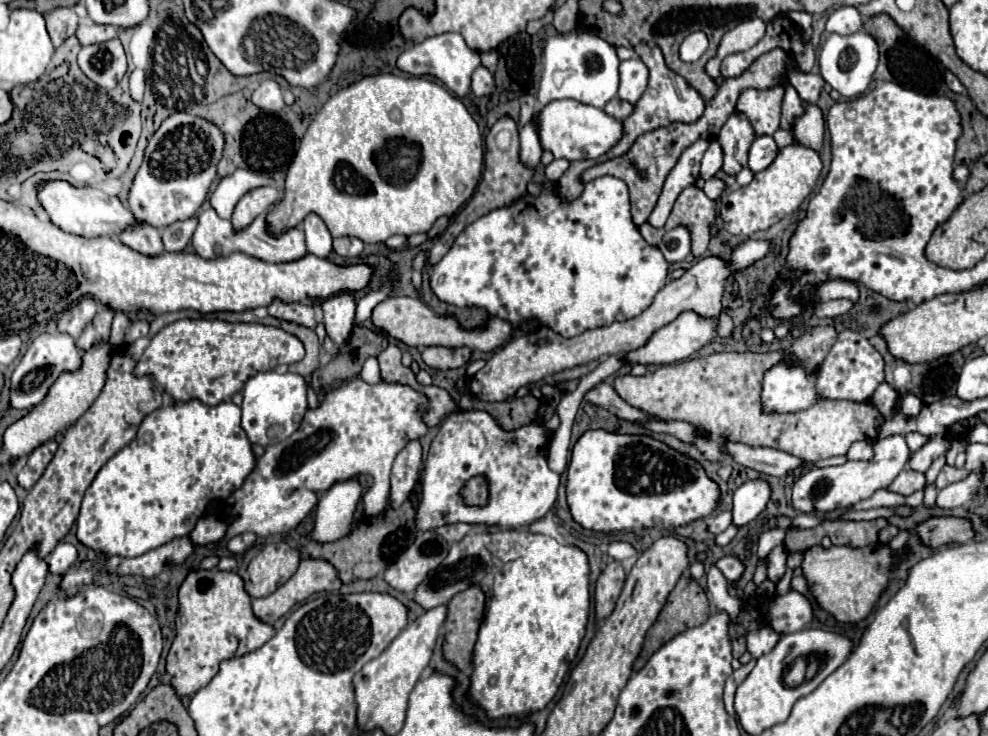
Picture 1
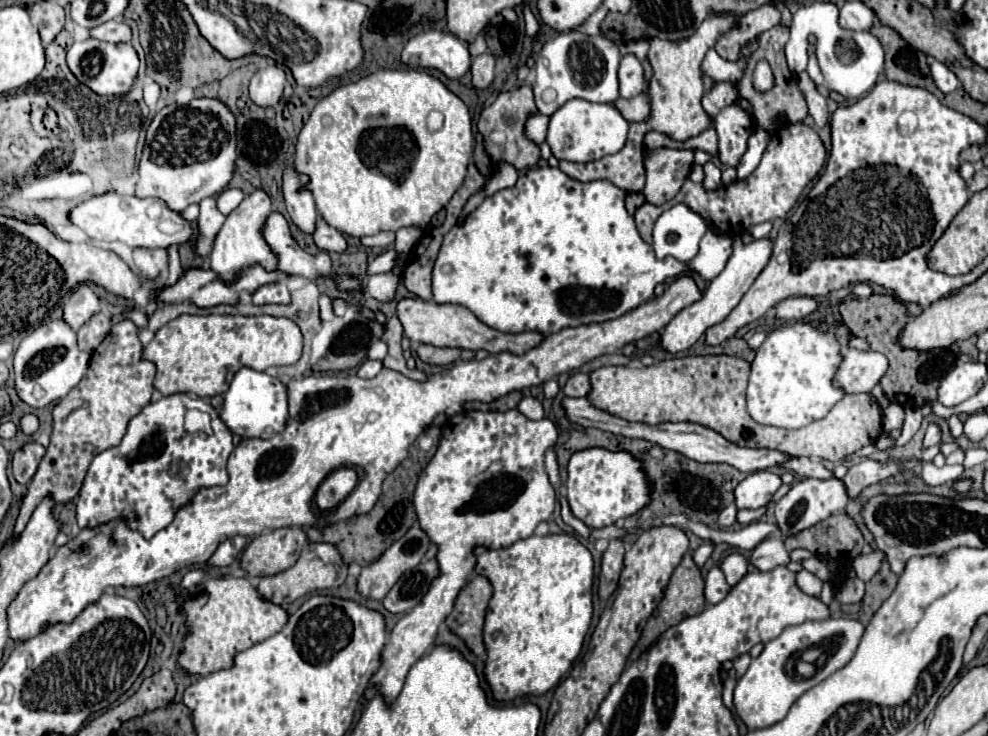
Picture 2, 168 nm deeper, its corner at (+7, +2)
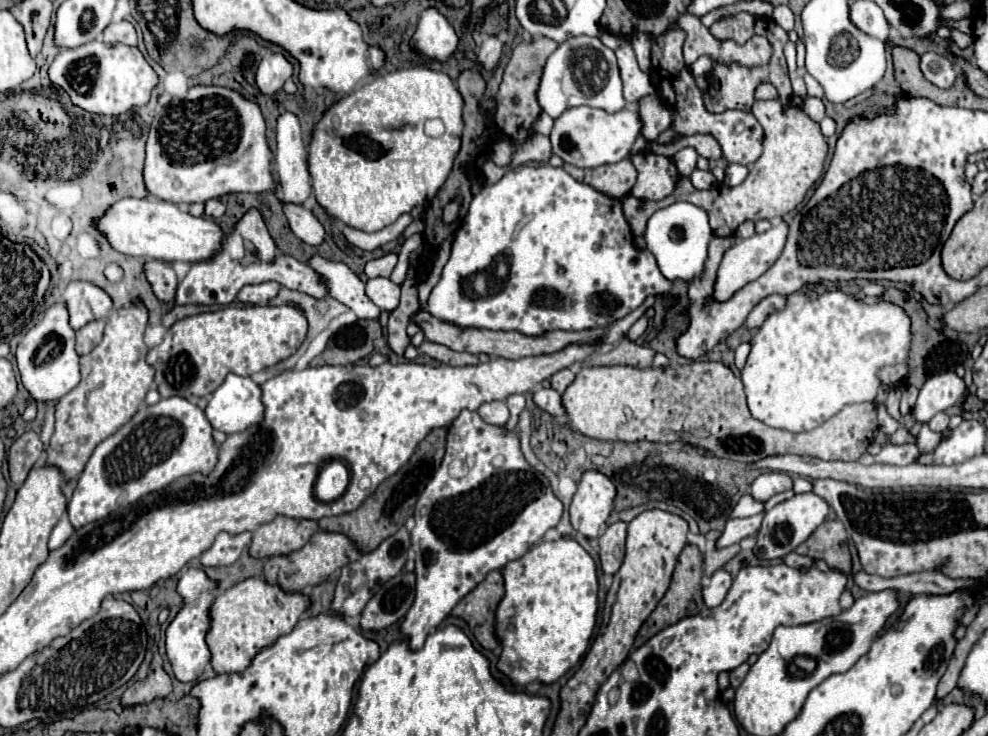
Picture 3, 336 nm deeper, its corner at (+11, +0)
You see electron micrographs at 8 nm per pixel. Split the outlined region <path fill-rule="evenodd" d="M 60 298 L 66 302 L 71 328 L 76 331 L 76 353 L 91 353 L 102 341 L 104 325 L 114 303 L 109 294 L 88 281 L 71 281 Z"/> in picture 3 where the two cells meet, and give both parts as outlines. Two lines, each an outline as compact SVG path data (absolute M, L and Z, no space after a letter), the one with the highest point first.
M71 281L60 298L66 302L71 328L76 332L90 321L106 320L114 303L109 294L88 281Z
M104 320L90 321L76 332L76 353L83 356L91 353L102 341L104 335Z

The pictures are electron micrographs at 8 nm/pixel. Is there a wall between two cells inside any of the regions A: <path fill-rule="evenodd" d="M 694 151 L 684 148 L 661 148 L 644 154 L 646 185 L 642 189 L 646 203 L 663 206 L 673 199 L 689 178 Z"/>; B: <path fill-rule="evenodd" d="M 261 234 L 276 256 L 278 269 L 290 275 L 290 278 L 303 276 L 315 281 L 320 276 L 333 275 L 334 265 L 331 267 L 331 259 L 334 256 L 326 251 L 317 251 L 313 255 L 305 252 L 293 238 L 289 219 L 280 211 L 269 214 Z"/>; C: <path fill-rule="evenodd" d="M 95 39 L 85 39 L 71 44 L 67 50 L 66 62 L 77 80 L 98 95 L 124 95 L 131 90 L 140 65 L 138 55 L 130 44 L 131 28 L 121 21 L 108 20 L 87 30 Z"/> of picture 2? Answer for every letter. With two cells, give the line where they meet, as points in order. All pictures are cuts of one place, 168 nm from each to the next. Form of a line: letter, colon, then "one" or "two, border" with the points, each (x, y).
A: one
B: one
C: two, border (95, 39), (98, 38), (111, 42), (129, 42)

